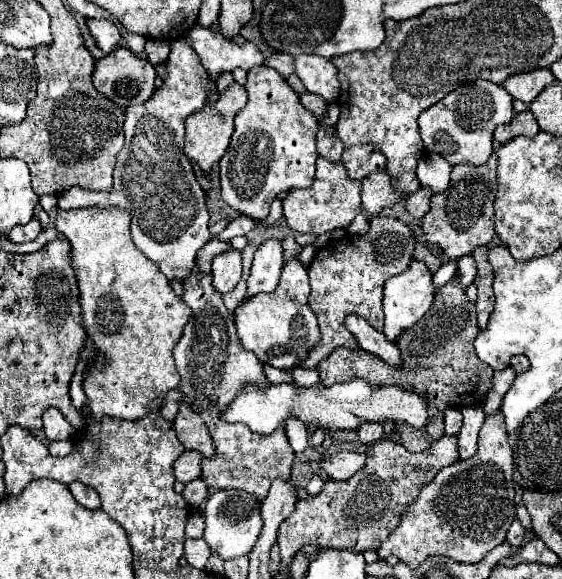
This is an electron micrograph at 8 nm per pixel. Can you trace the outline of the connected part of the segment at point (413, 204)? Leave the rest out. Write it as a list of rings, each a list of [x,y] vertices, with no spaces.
[[[420,187],[412,197],[406,199],[406,211],[416,217],[416,219],[422,219],[426,215],[426,211],[430,209],[430,195],[432,191],[428,187]]]

